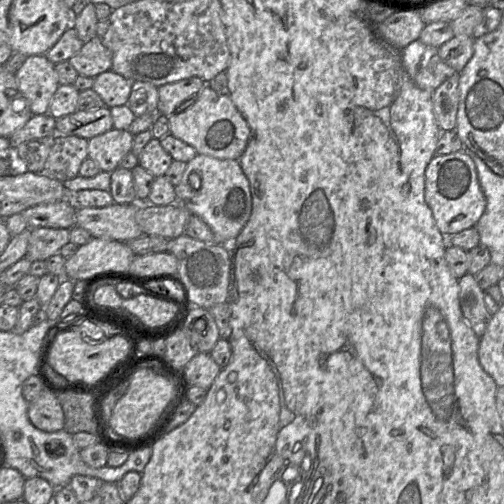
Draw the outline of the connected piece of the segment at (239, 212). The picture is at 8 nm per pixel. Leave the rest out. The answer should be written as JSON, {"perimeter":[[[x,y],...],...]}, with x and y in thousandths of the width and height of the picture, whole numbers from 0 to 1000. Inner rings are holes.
{"perimeter":[[[391,306],[371,321],[367,339],[353,367],[347,369],[349,399],[381,427],[399,433],[423,458],[429,482],[456,486],[474,466],[500,421],[496,363],[484,345],[474,317],[433,315],[405,306]],[[381,341],[399,347],[399,371],[393,377],[373,363]]]}

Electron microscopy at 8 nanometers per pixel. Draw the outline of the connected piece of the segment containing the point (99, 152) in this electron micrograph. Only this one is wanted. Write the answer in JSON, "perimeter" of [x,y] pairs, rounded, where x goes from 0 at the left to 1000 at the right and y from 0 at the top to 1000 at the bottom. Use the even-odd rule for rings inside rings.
{"perimeter":[[[230,254],[187,270],[175,278],[175,312],[188,319],[198,339],[220,343],[234,333],[238,319],[262,298],[266,270],[250,256]]]}

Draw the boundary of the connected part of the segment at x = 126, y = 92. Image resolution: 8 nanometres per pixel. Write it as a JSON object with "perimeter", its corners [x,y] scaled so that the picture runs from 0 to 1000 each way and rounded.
{"perimeter":[[[214,139],[187,153],[183,177],[206,200],[208,212],[252,208],[264,159]]]}

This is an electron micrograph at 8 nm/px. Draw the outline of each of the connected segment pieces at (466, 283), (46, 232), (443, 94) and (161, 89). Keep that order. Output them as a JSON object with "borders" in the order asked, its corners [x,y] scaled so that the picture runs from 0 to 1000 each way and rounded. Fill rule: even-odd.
{"borders":[[[[925,542],[909,554],[909,562],[917,623],[940,661],[954,671],[976,627],[962,605],[960,579],[948,567],[942,546]]],[[[60,452],[62,464],[52,500],[52,512],[65,518],[89,518],[113,504],[139,480],[139,454],[129,452]]],[[[911,145],[883,159],[857,185],[857,206],[865,244],[877,262],[901,258],[913,200]]],[[[375,153],[351,163],[331,165],[313,173],[313,226],[341,228],[355,206],[389,192],[409,163],[393,153]]]]}

